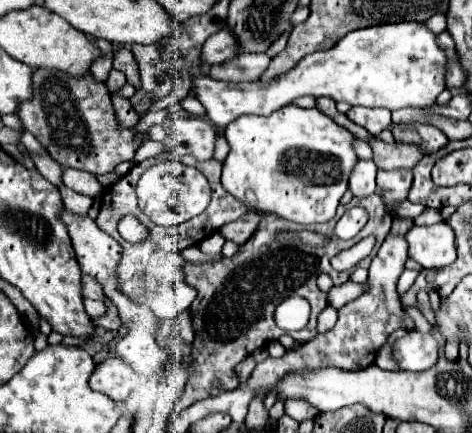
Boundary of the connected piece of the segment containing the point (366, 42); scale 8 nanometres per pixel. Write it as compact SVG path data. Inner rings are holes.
M404 21L356 29L342 37L332 49L304 57L292 71L272 79L270 83L226 83L200 75L192 85L192 93L204 105L210 121L218 129L214 159L224 161L230 149L224 129L240 115L268 115L302 95L330 97L350 105L384 107L390 111L402 107L426 107L432 105L446 89L444 75L446 55L436 45L436 35L420 23Z

